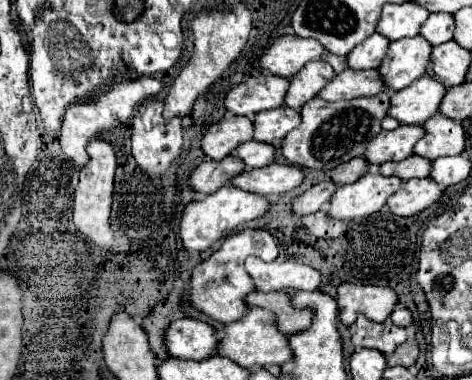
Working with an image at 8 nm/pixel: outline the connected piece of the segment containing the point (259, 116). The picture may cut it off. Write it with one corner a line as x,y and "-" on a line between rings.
289,106
277,108
277,110
263,110
257,112
253,118
255,134
253,138
259,142
279,142
289,134
293,128
301,124
301,114

